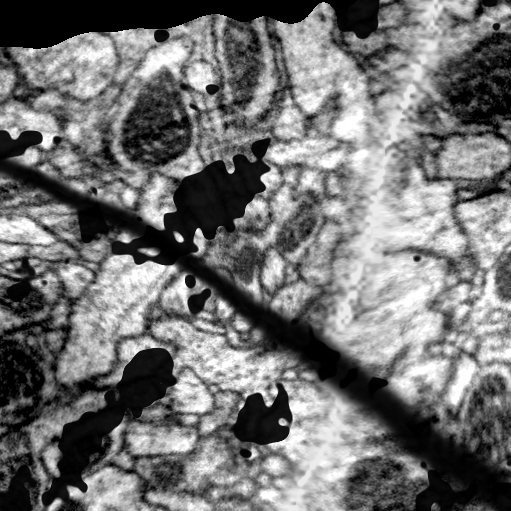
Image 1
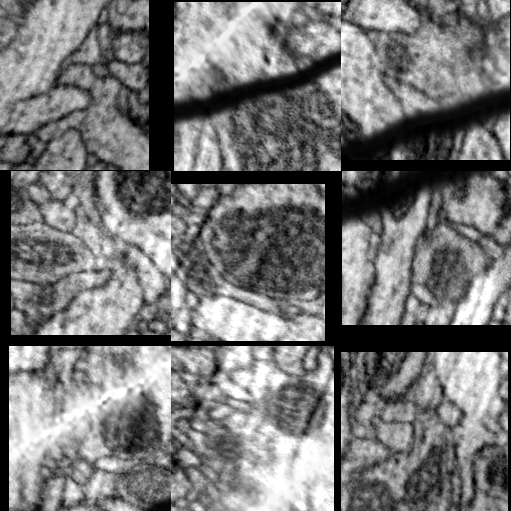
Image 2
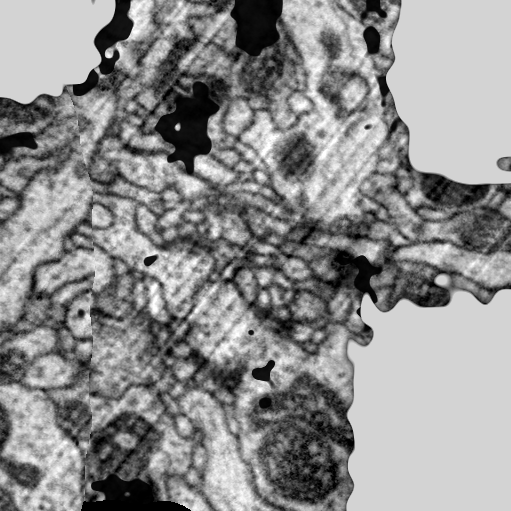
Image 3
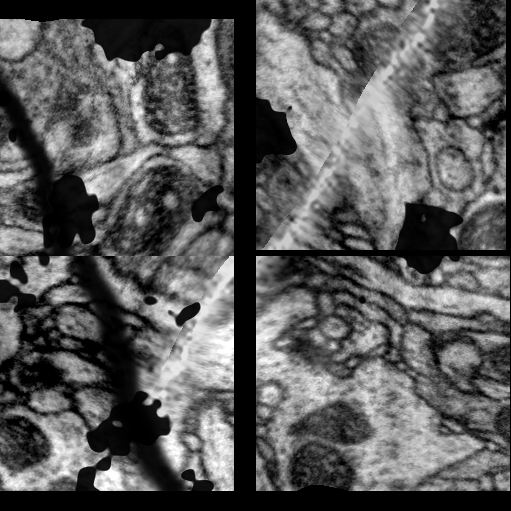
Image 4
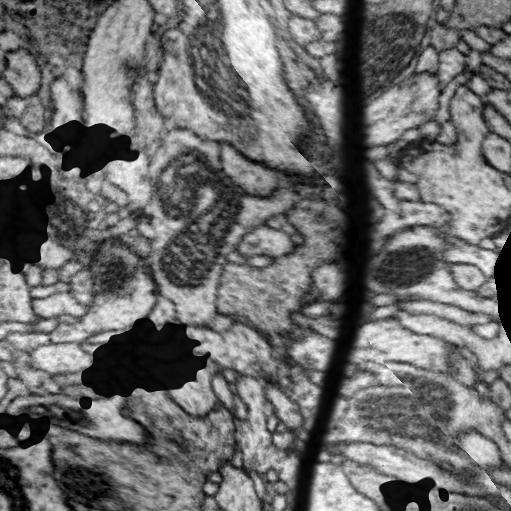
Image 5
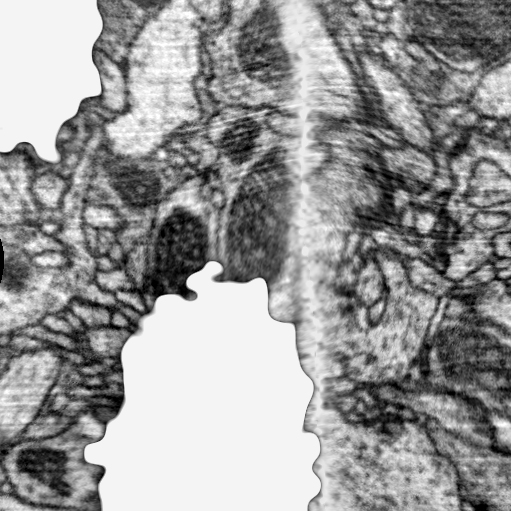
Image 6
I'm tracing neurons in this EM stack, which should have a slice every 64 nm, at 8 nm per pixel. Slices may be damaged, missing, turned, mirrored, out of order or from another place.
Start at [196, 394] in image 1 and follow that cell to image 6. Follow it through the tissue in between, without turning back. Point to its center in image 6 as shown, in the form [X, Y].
[106, 342]

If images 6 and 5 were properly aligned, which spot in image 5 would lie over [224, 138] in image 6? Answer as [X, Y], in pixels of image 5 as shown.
[161, 177]

